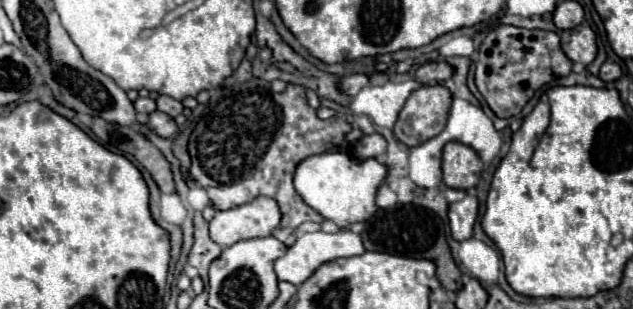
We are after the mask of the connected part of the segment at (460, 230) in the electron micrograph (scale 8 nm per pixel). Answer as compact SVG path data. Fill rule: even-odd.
M466 196L464 200L452 202L450 210L448 210L452 238L458 240L458 242L472 238L472 228L474 228L476 216L478 216L478 200L476 200L476 196Z

